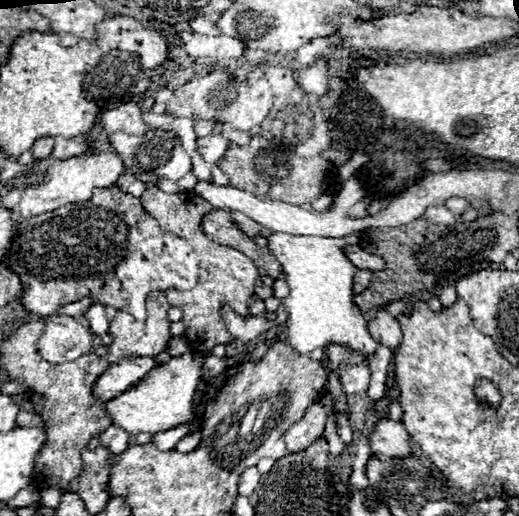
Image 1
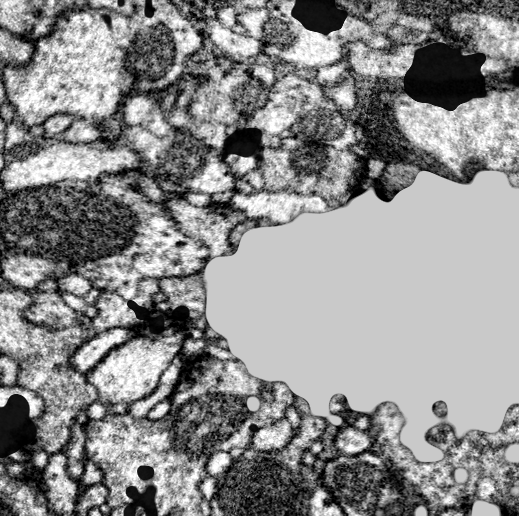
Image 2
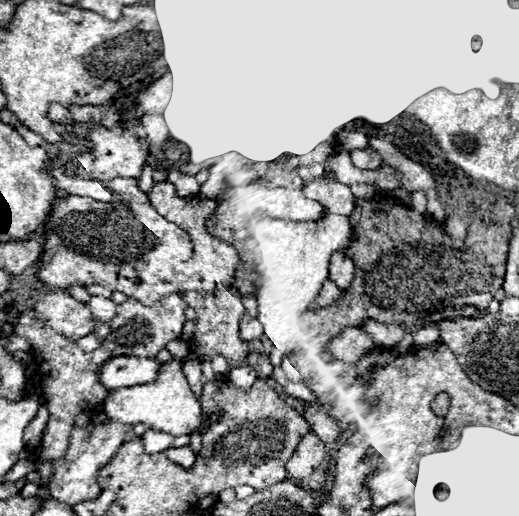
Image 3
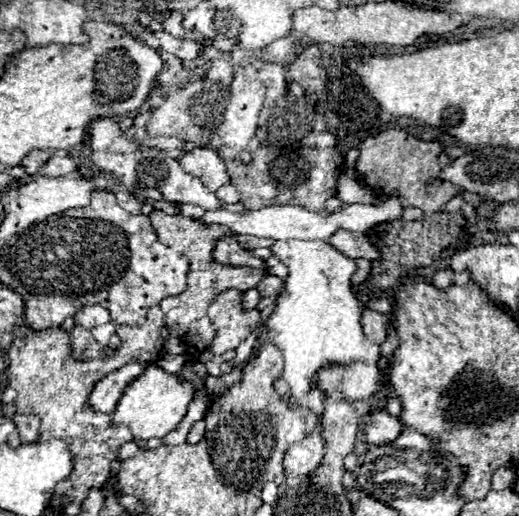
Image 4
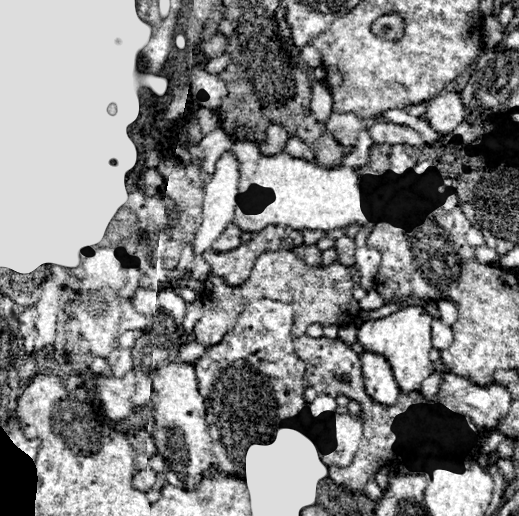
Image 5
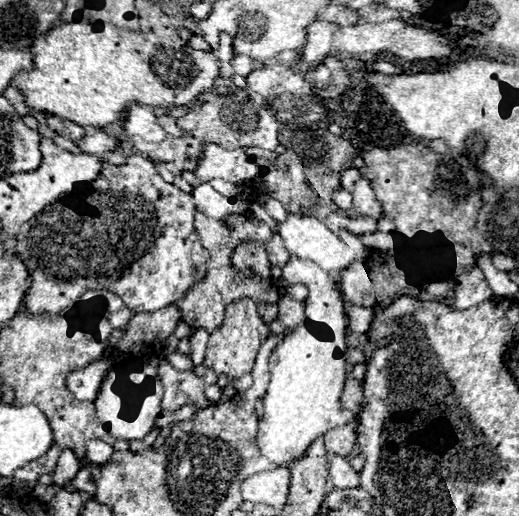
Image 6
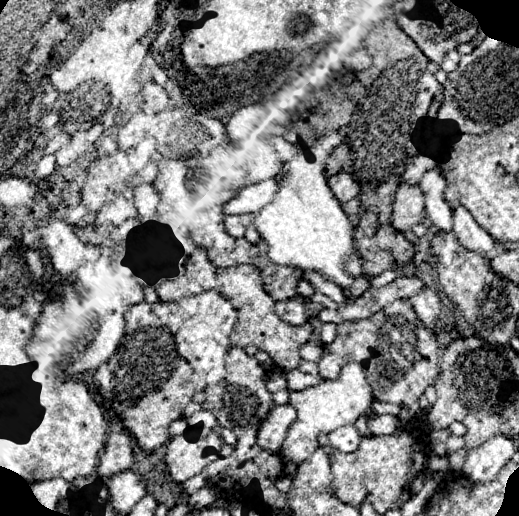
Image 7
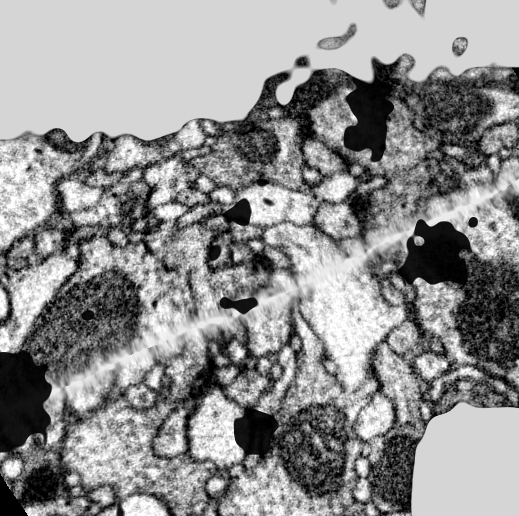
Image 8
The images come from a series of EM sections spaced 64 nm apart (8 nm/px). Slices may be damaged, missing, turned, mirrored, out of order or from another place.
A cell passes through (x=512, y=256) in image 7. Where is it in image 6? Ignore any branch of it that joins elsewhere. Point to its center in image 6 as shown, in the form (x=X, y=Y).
(x=342, y=476)

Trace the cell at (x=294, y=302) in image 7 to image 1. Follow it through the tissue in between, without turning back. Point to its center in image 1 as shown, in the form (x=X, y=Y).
(x=264, y=289)

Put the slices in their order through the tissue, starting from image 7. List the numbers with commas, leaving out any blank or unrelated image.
7, 3, 5, 1, 2, 4, 8, 6

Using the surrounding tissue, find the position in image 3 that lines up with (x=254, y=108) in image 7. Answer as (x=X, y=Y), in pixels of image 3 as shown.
(x=375, y=145)

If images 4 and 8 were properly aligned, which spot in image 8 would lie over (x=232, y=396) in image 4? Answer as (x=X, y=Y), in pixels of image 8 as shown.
(x=291, y=395)

